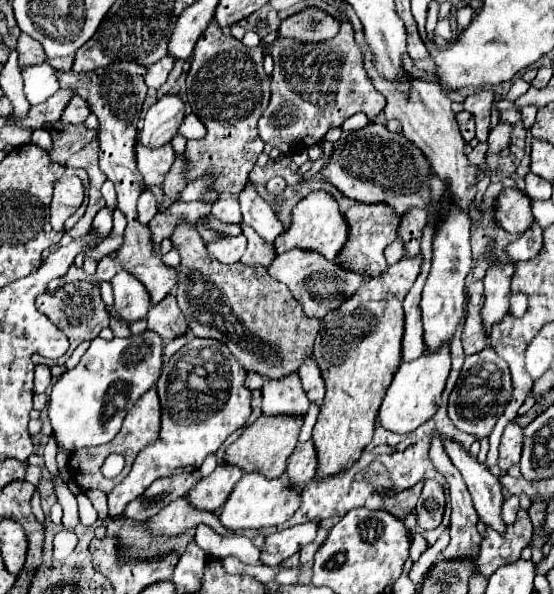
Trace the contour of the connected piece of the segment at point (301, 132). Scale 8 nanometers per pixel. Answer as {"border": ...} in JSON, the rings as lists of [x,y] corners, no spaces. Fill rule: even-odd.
{"border":[[[348,20],[342,22],[338,36],[330,42],[302,44],[290,38],[276,38],[270,54],[274,58],[274,72],[270,76],[274,78],[274,94],[258,120],[258,134],[284,156],[322,142],[332,126],[342,126],[356,112],[366,112],[372,120],[386,106],[386,96],[374,90],[366,74],[364,54],[354,42],[354,28]]]}

